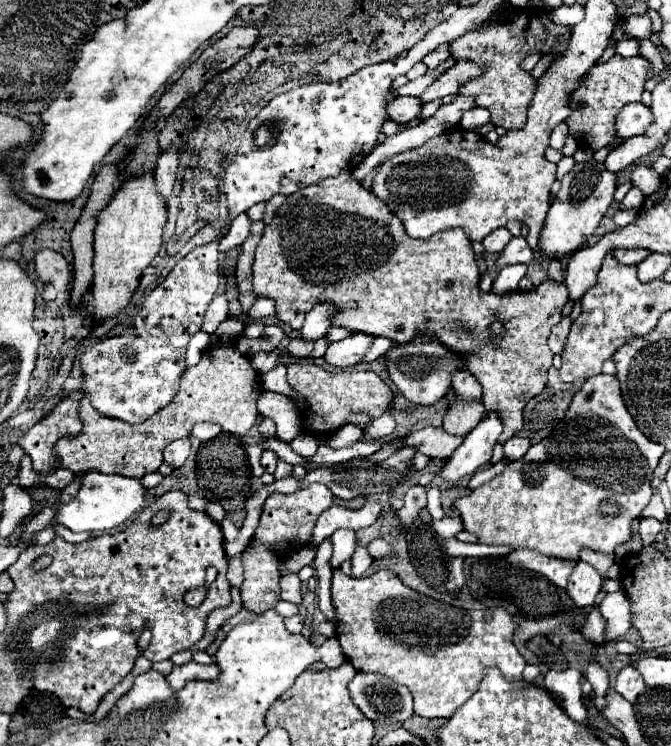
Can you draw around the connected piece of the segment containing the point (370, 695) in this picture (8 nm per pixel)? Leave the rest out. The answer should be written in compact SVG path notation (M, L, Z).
M358 672L348 684L354 704L374 722L396 724L408 720L412 710L412 694L406 686L394 684L392 680L378 674Z

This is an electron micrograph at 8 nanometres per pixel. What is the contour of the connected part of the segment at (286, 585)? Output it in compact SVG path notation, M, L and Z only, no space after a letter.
M286 574L286 576L282 576L280 588L282 588L282 600L288 600L288 602L294 602L294 604L302 602L301 580L298 575Z

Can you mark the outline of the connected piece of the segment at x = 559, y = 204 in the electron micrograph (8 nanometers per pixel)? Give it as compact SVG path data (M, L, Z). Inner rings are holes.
M592 160L576 164L572 172L562 178L562 188L548 210L544 228L538 238L540 260L562 258L580 250L588 242L588 238L596 232L598 222L602 220L610 202L614 200L614 190L616 190L616 174L606 172L604 164L600 164L598 168L592 168Z

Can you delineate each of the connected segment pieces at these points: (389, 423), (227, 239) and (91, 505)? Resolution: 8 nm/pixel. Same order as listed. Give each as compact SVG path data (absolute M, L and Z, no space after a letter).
M382 414L380 418L372 420L370 426L364 428L366 440L380 440L384 436L390 436L394 432L394 418L390 414Z
M242 212L240 216L236 216L236 218L234 218L234 222L230 224L228 232L220 238L220 252L228 252L230 248L240 246L240 244L248 238L250 226L252 226L252 220L248 218L248 214L246 214L246 212Z
M90 472L82 476L82 486L78 496L70 504L62 504L56 510L54 520L72 532L94 532L94 530L110 530L134 516L134 512L142 510L148 502L148 488L142 486L140 478L128 478L120 474L102 474Z

